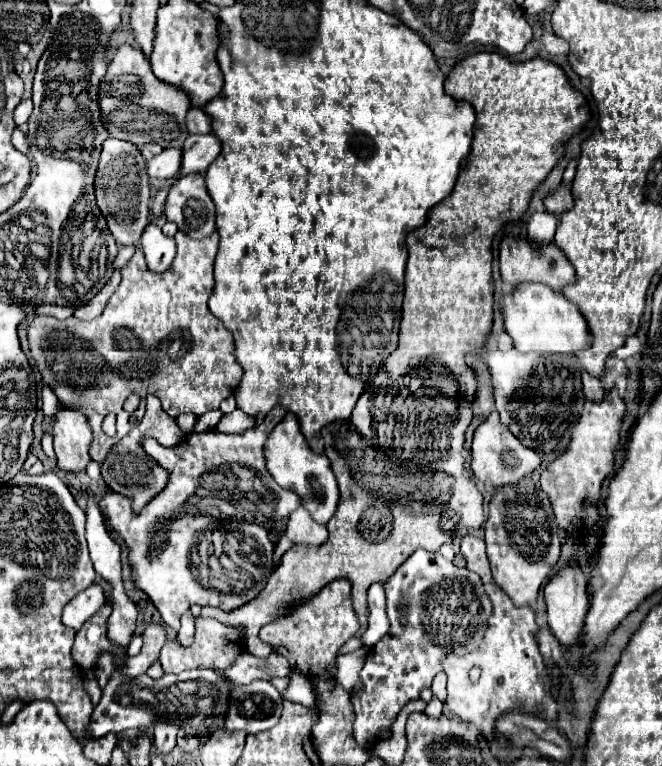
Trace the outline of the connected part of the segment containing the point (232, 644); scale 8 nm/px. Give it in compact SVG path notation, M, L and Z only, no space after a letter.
M196 618L196 640L192 646L182 646L180 640L168 640L160 652L160 664L164 672L180 674L192 668L216 668L226 670L230 668L236 658L246 650L246 638L242 628L232 628L228 624L220 624L218 620L210 618Z

